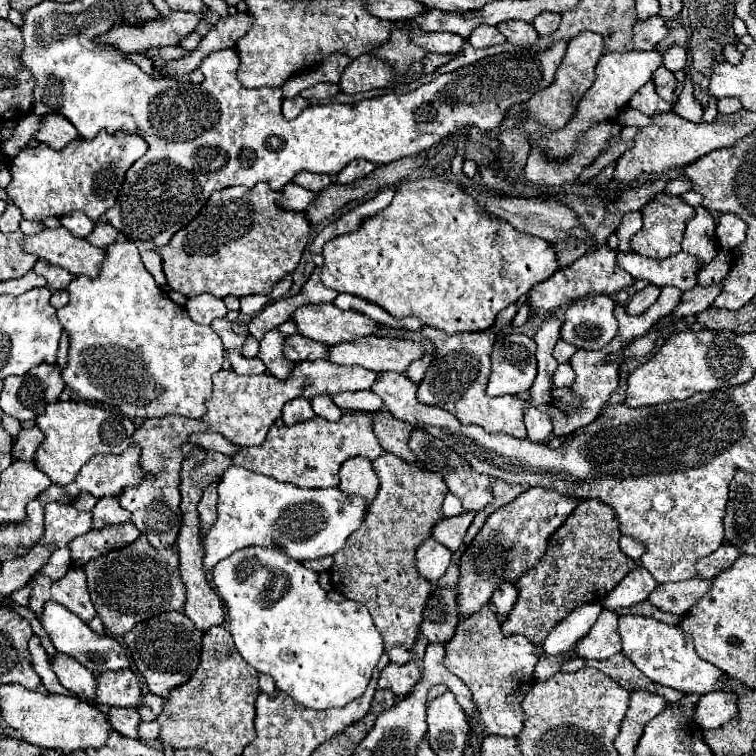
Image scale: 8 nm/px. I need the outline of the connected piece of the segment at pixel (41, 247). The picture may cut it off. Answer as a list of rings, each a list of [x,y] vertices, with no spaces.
[[[44,228],[34,236],[26,236],[26,252],[66,268],[74,276],[98,278],[106,248],[90,246],[86,240],[70,236],[66,228]]]

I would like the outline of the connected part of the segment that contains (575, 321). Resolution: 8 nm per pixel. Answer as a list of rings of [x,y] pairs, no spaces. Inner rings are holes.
[[[588,296],[568,306],[560,328],[560,338],[576,348],[600,350],[618,330],[614,300],[610,296]]]

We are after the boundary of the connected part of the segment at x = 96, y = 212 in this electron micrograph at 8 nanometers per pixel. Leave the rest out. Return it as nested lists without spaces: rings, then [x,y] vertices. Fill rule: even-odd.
[[[100,132],[94,140],[74,140],[62,150],[54,150],[48,144],[38,144],[36,148],[26,148],[22,154],[18,154],[10,162],[10,172],[12,172],[12,182],[6,188],[6,194],[12,204],[16,204],[22,212],[22,218],[26,220],[44,220],[48,216],[64,216],[70,212],[84,212],[90,220],[98,220],[108,208],[114,206],[118,190],[124,182],[126,170],[140,158],[144,156],[148,146],[144,144],[142,138],[134,134],[114,134],[108,136],[106,132]]]

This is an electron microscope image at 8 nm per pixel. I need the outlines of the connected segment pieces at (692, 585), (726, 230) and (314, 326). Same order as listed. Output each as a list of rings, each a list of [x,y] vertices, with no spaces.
[[[690,578],[672,584],[658,584],[656,590],[648,596],[648,600],[664,612],[682,616],[686,614],[686,610],[690,610],[690,606],[694,606],[694,602],[702,598],[702,594],[710,588],[710,584],[712,580],[700,580],[700,578]]]
[[[722,214],[716,224],[716,238],[724,250],[740,246],[746,238],[746,222],[736,214]]]
[[[332,302],[302,306],[294,312],[292,322],[298,326],[298,332],[302,336],[328,346],[354,342],[358,338],[372,336],[378,330],[378,322],[372,318],[360,312],[340,310]]]

